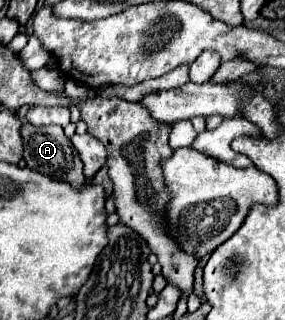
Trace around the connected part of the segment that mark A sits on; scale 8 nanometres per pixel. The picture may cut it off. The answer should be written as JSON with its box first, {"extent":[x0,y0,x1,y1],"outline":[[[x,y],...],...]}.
{"extent":[22,123,86,189],"outline":[[[24,123],[22,139],[24,139],[24,161],[26,161],[26,165],[30,165],[32,171],[38,171],[52,179],[68,181],[74,189],[80,189],[86,183],[86,177],[82,173],[82,161],[80,161],[78,153],[74,151],[72,141],[64,135],[62,127],[58,127],[58,125],[34,127],[30,123]]]}

